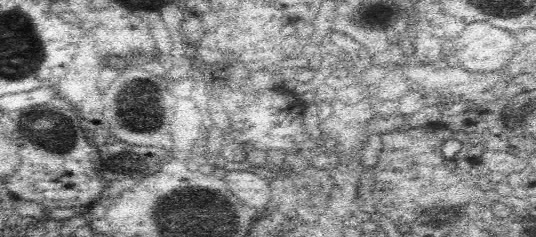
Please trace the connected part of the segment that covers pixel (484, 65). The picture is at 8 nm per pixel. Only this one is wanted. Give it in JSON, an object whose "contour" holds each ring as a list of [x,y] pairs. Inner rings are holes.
{"contour":[[[486,21],[468,25],[458,38],[458,61],[466,71],[496,71],[514,57],[514,35]]]}

